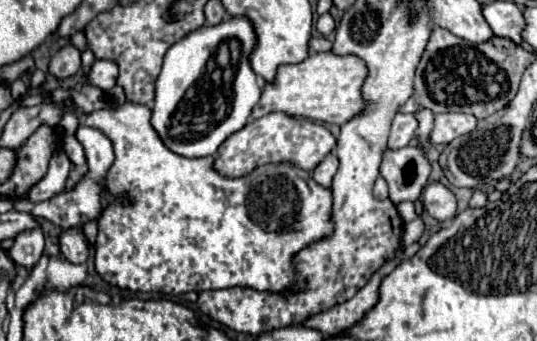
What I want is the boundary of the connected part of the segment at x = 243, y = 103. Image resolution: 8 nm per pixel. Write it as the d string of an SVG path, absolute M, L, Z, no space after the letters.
M233 16L221 20L215 26L201 26L189 32L189 36L185 36L177 44L173 44L173 48L169 48L169 52L165 54L163 70L155 84L155 106L151 116L153 128L169 150L183 152L193 158L213 156L227 136L247 124L253 106L261 98L261 86L257 82L259 76L253 72L249 62L255 44L257 36L253 32L253 24L249 24L245 16Z

